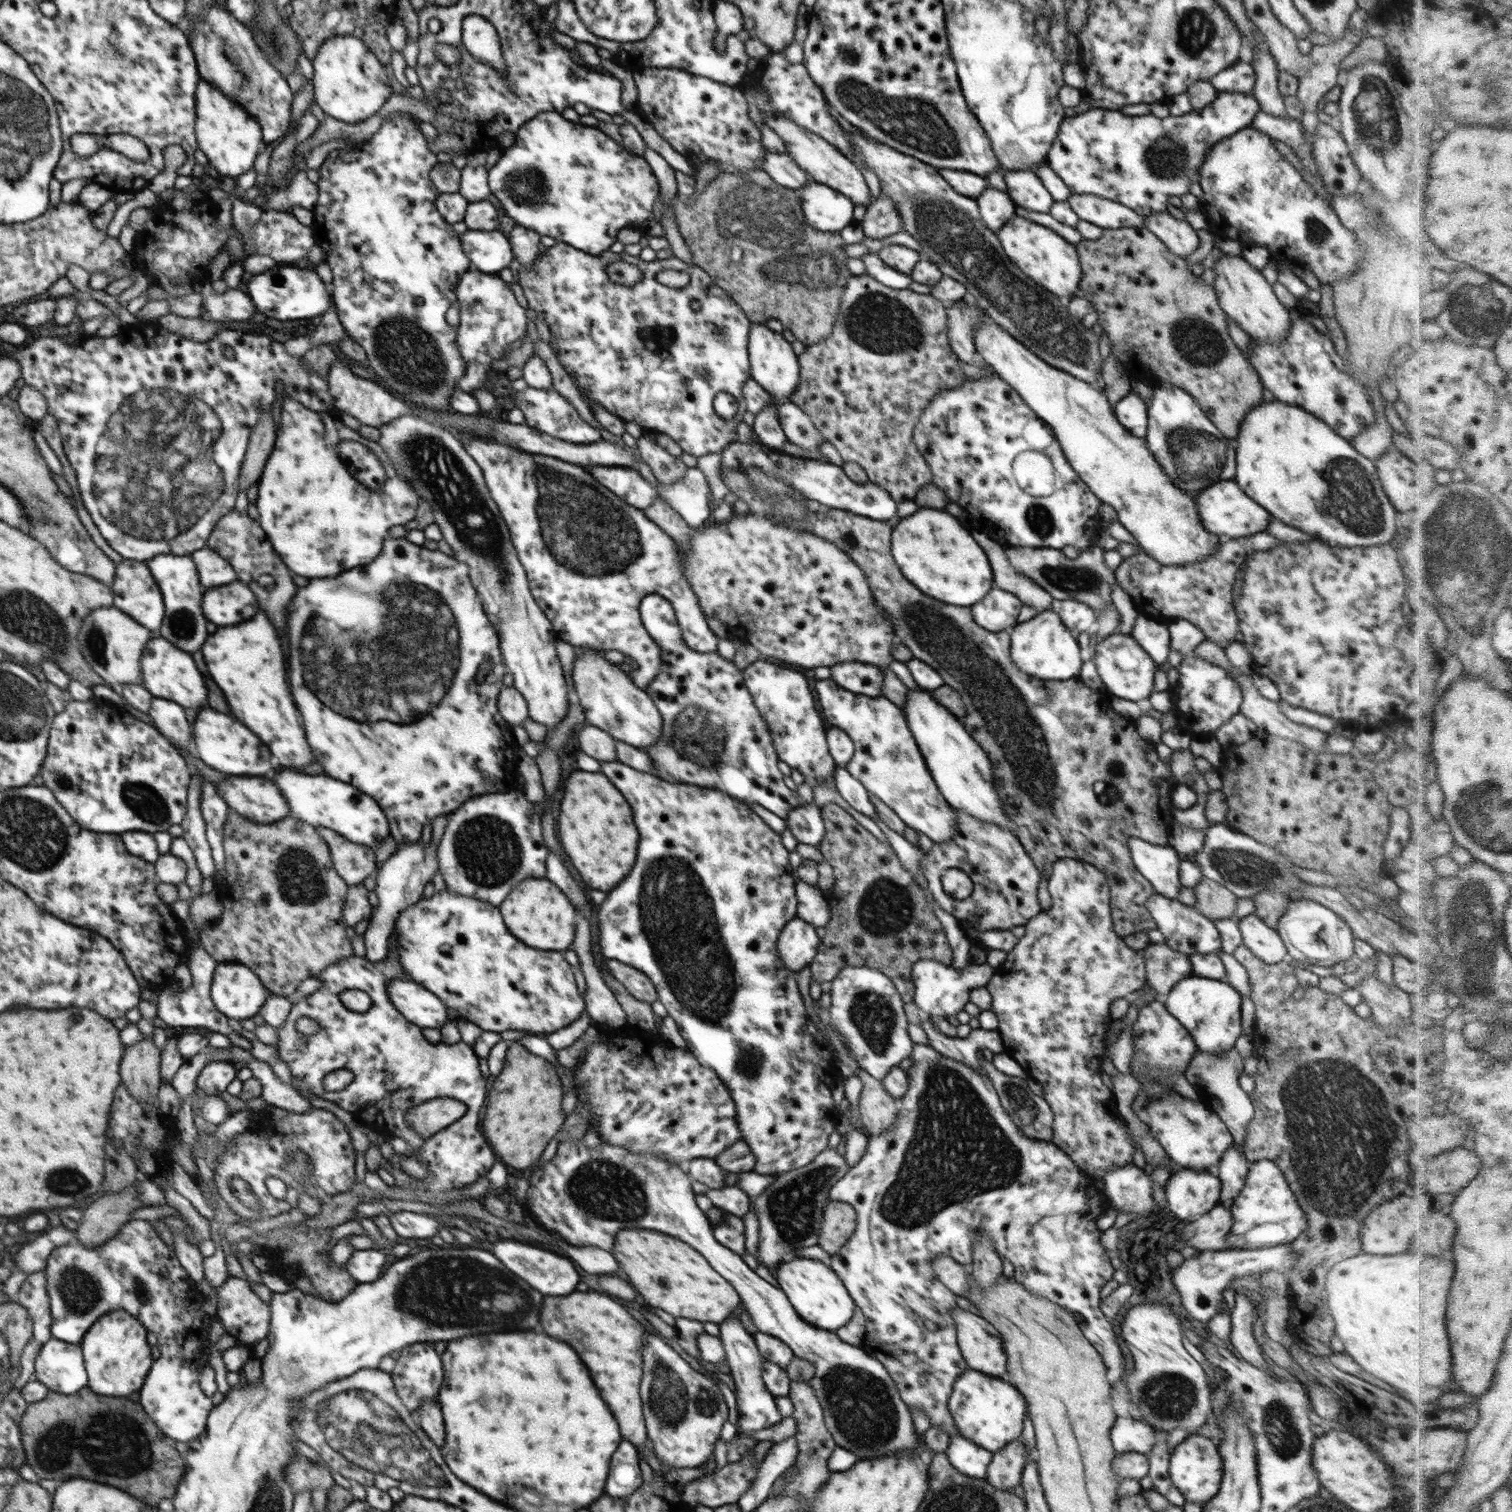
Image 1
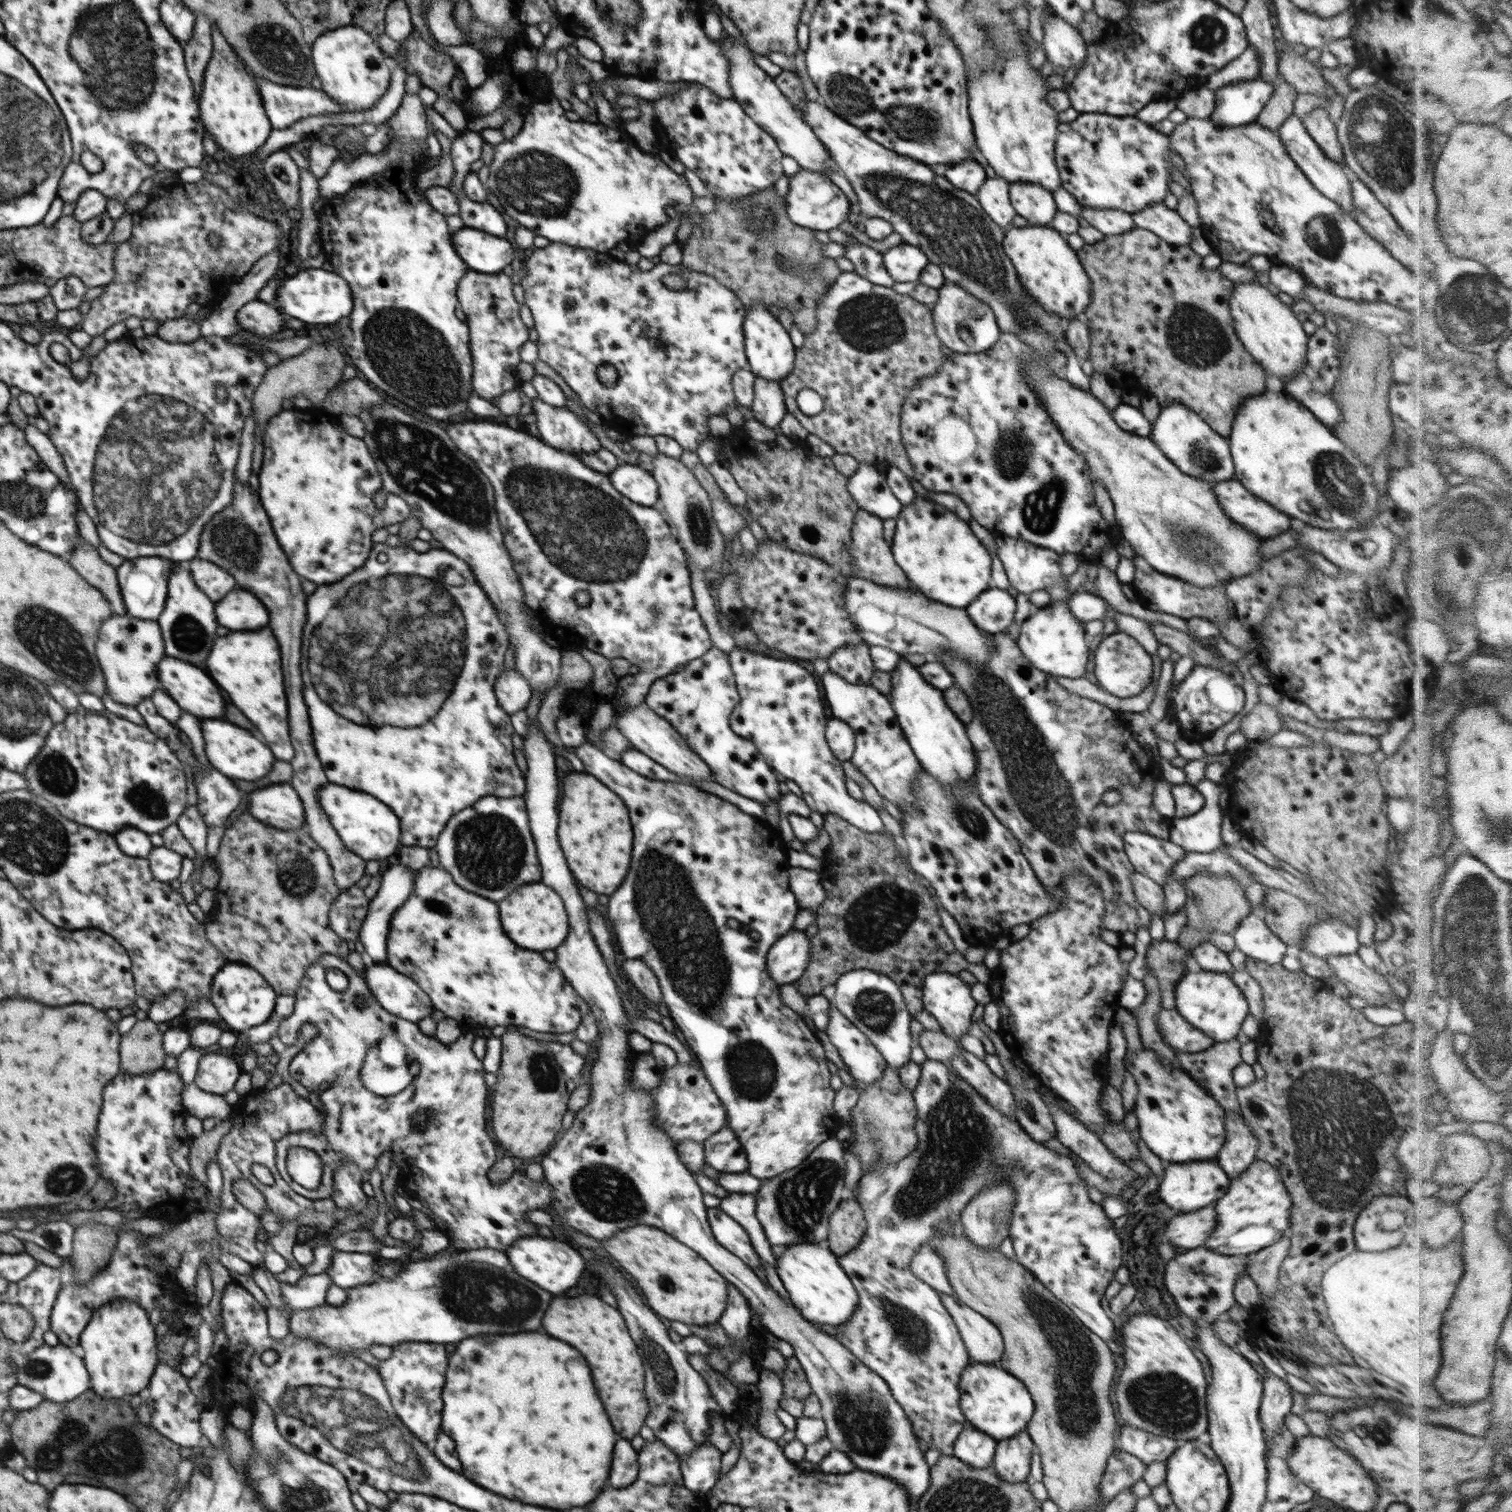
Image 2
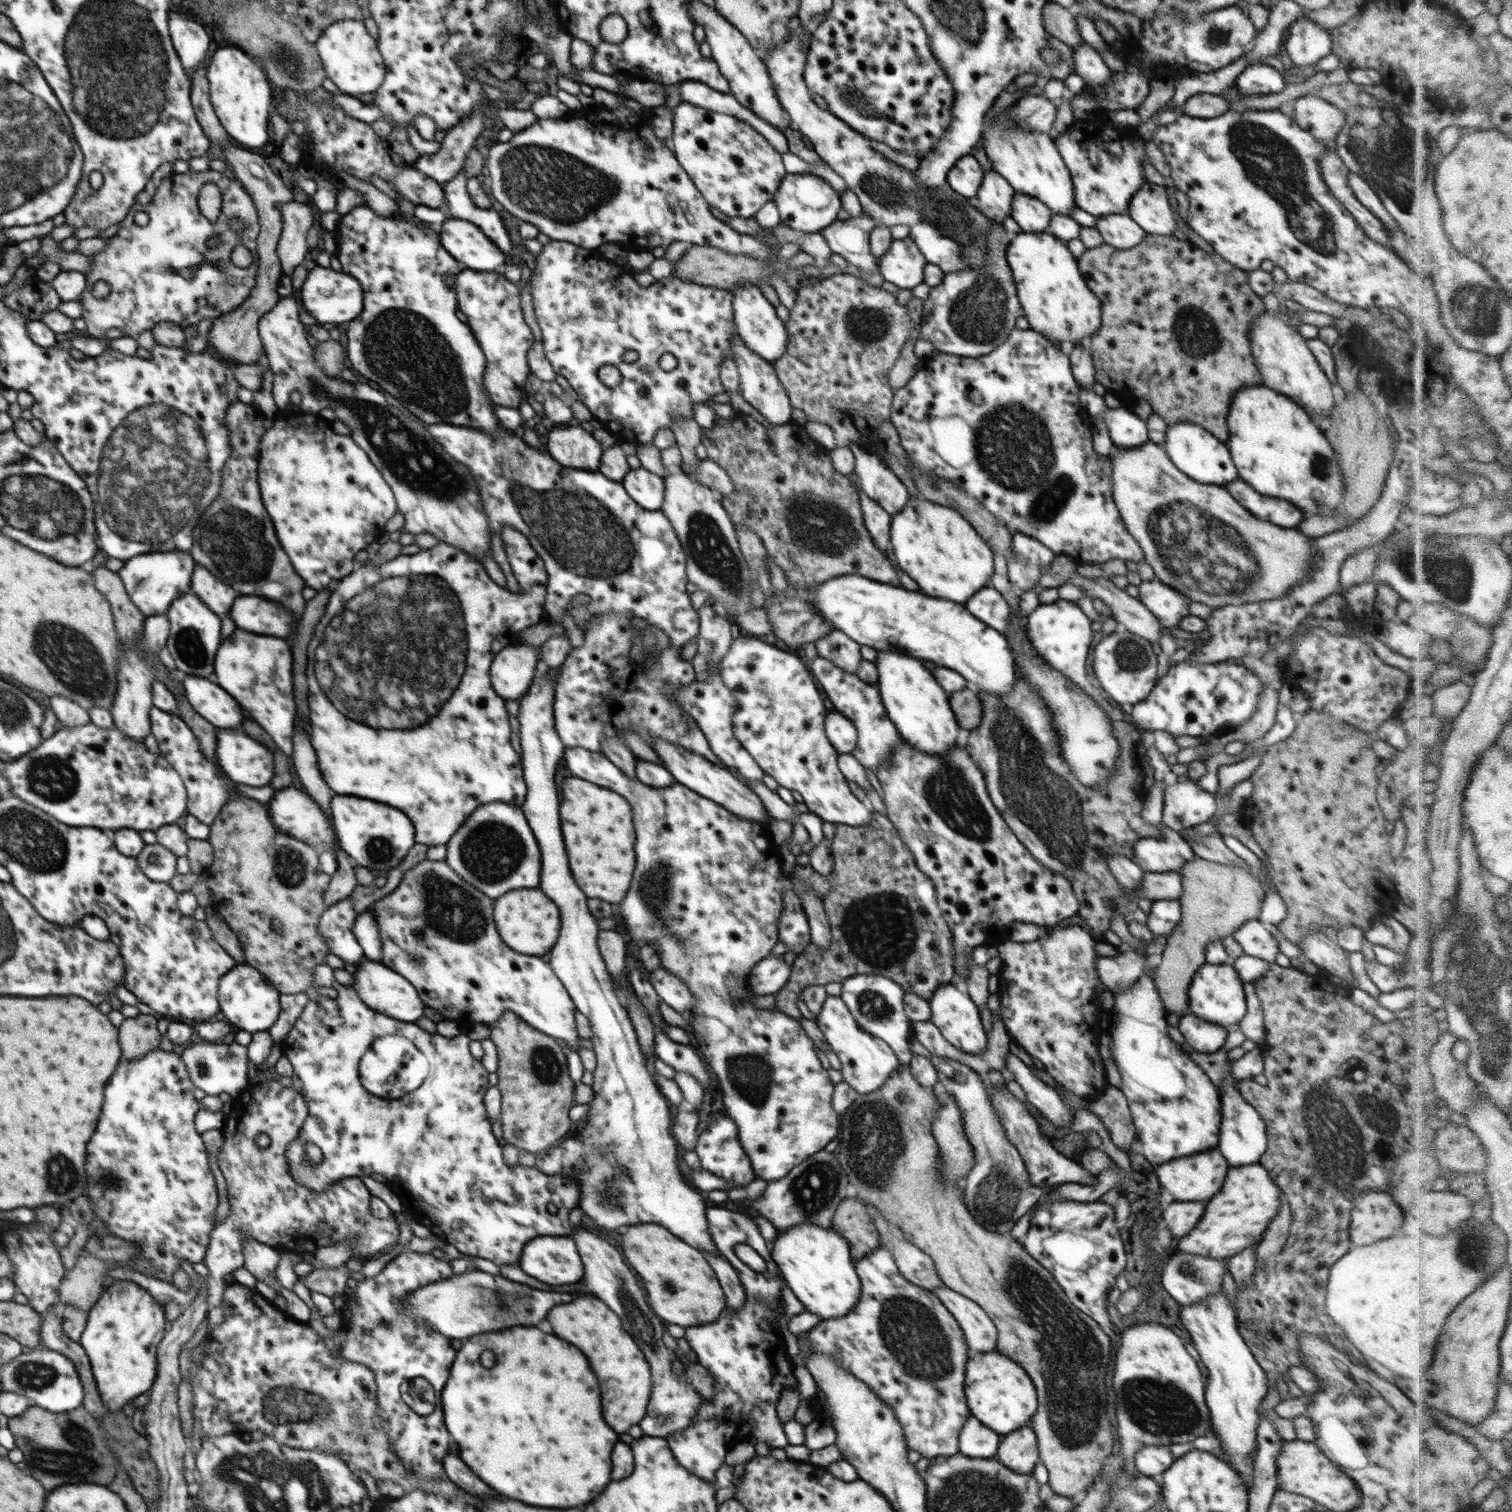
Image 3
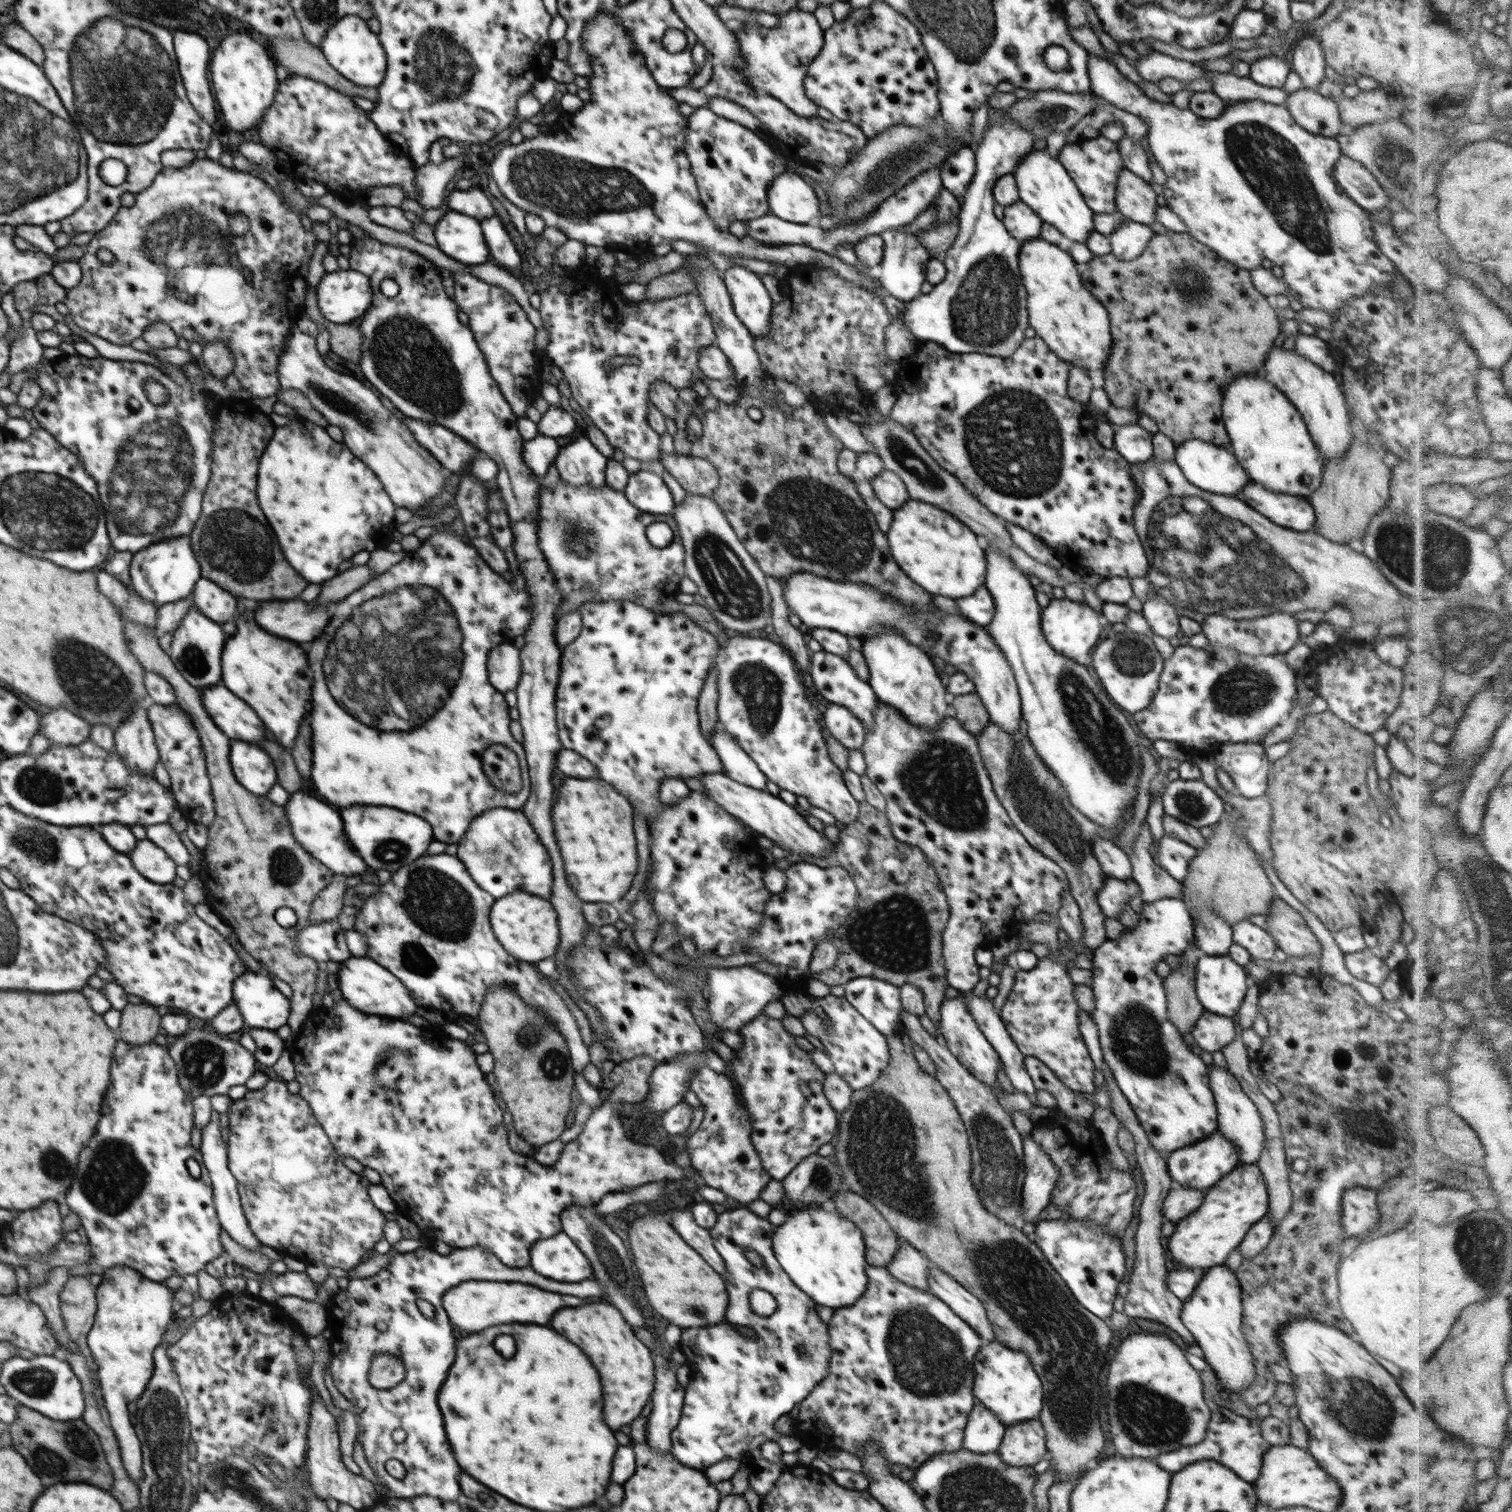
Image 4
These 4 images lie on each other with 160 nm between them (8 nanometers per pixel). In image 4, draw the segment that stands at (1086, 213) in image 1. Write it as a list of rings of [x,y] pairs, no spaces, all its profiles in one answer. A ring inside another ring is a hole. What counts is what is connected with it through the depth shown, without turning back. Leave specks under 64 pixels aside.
[[[1125,216],[1115,232],[1108,236],[1111,252],[1118,260],[1134,260],[1143,253],[1153,234],[1148,225],[1134,222]]]

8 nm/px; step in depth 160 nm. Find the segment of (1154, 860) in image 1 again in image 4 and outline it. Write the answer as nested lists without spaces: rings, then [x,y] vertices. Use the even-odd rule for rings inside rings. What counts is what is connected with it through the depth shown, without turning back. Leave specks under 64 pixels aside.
[[[1164,834],[1158,843],[1155,861],[1172,878],[1182,882],[1188,876],[1190,861],[1197,851],[1191,844]]]

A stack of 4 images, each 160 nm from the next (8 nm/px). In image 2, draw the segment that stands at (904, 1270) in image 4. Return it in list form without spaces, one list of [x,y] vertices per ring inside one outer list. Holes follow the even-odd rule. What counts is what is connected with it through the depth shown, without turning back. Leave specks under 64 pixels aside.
[[[932,1244],[924,1245],[912,1257],[910,1270],[922,1283],[935,1288],[940,1294],[954,1295],[955,1292],[946,1277],[946,1269],[941,1256],[933,1249]]]

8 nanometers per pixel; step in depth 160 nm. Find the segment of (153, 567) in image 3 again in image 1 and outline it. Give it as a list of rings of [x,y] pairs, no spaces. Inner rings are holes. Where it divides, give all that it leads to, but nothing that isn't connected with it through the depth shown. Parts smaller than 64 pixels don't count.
[[[125,559],[117,566],[117,579],[111,585],[112,605],[129,613],[138,624],[146,625],[155,634],[160,632],[166,618],[164,594],[161,593],[157,580],[150,572],[149,565],[144,561]]]

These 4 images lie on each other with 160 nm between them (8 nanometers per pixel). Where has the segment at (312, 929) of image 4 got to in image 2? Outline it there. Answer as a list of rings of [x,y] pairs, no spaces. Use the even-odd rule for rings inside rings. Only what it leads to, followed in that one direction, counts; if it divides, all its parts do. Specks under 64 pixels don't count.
[[[356,885],[343,890],[329,910],[329,927],[345,941],[359,940],[359,928],[368,912],[369,899]]]

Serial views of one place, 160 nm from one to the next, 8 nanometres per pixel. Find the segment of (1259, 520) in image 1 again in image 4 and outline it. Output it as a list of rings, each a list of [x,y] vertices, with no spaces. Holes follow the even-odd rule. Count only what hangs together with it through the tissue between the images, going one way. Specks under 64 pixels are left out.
[[[1248,483],[1243,488],[1247,503],[1254,510],[1257,510],[1261,516],[1268,518],[1277,526],[1291,529],[1297,532],[1311,531],[1315,527],[1315,510],[1307,498],[1298,495],[1282,494],[1266,490],[1262,485]]]

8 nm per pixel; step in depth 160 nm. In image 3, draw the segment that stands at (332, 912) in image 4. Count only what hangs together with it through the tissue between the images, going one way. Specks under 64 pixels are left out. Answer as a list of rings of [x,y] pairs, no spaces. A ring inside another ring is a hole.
[[[338,844],[333,850],[337,856],[338,866],[323,894],[326,908],[344,900],[358,884],[354,873],[354,868],[357,865],[354,859],[350,858]]]

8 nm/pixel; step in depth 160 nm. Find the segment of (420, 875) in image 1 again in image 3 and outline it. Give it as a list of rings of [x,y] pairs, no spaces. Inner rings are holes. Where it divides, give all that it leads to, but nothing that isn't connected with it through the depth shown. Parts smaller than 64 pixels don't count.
[[[373,906],[356,917],[352,932],[357,943],[363,948],[363,956],[366,959],[380,961],[382,958],[382,943],[372,909]]]

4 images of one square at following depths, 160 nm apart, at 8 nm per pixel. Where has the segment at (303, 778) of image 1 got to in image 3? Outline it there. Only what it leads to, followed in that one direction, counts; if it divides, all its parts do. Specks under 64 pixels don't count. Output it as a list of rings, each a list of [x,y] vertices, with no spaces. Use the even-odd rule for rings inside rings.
[[[335,795],[331,801],[331,818],[335,835],[343,851],[356,864],[376,874],[396,868],[415,843],[415,826],[401,810],[356,796]]]

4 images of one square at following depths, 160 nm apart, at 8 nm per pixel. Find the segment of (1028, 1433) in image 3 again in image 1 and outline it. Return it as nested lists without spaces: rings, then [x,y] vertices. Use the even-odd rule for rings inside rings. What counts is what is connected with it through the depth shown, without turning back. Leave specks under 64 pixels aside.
[[[1013,1440],[1012,1443],[1008,1443],[993,1454],[986,1480],[998,1490],[1013,1489],[1021,1484],[1025,1463],[1023,1440]]]

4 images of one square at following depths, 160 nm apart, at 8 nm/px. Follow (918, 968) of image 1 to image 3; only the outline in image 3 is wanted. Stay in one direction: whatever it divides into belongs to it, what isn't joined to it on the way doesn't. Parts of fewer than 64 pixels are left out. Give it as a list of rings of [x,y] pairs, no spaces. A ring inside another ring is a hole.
[[[951,983],[943,984],[936,988],[936,992],[930,998],[931,1022],[940,1030],[942,1037],[951,1046],[966,1054],[982,1054],[987,1049],[986,1032],[982,1026],[981,1016],[974,1001],[968,993],[961,992]]]

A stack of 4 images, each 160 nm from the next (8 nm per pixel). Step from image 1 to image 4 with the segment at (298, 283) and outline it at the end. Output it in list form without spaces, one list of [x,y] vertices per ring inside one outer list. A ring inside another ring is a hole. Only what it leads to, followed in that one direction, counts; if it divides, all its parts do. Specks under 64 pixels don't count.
[[[352,269],[326,272],[316,293],[320,312],[330,323],[355,323],[371,307],[372,289],[363,272]]]

